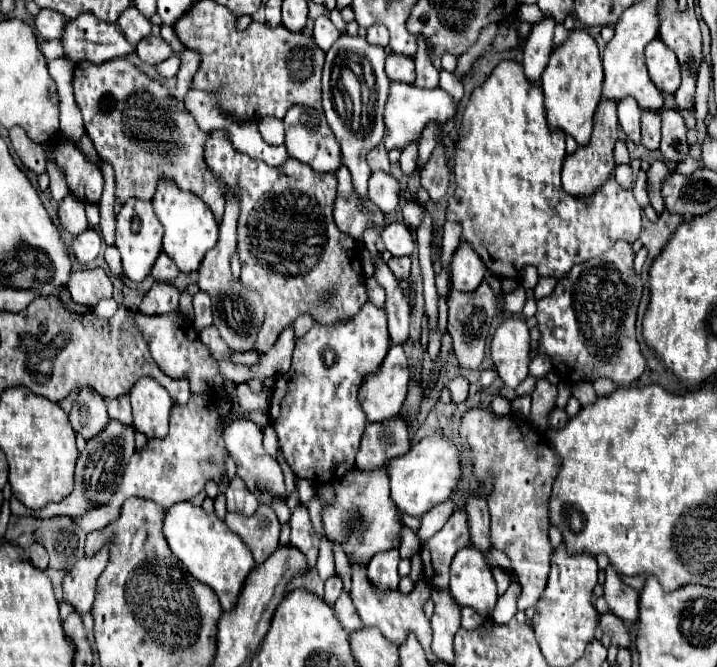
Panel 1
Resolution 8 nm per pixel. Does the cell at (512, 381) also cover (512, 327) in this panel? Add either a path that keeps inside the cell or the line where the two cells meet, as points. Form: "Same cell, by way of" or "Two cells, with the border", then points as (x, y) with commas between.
Same cell, by way of (506, 333)

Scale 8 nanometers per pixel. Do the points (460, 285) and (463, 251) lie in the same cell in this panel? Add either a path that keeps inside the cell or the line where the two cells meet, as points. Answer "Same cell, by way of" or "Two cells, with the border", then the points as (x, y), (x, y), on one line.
Same cell, by way of (461, 268)

